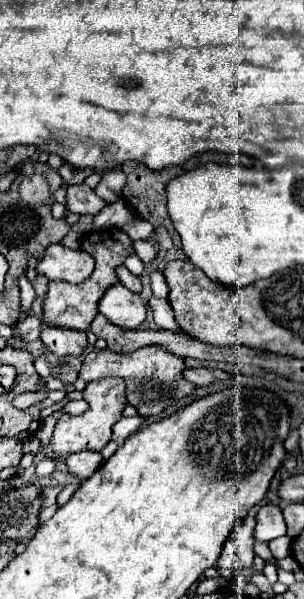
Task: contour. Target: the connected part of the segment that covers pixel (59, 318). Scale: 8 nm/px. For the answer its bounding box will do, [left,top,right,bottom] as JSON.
[44,228,134,330]

